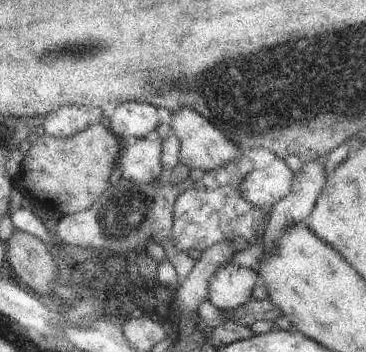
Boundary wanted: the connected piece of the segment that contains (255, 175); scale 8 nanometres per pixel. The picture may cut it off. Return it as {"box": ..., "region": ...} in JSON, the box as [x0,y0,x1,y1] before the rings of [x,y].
{"box":[238,159,292,209],"region":[[[272,159],[266,167],[248,171],[238,185],[238,191],[250,205],[268,209],[278,199],[288,195],[292,174],[284,159]]]}

